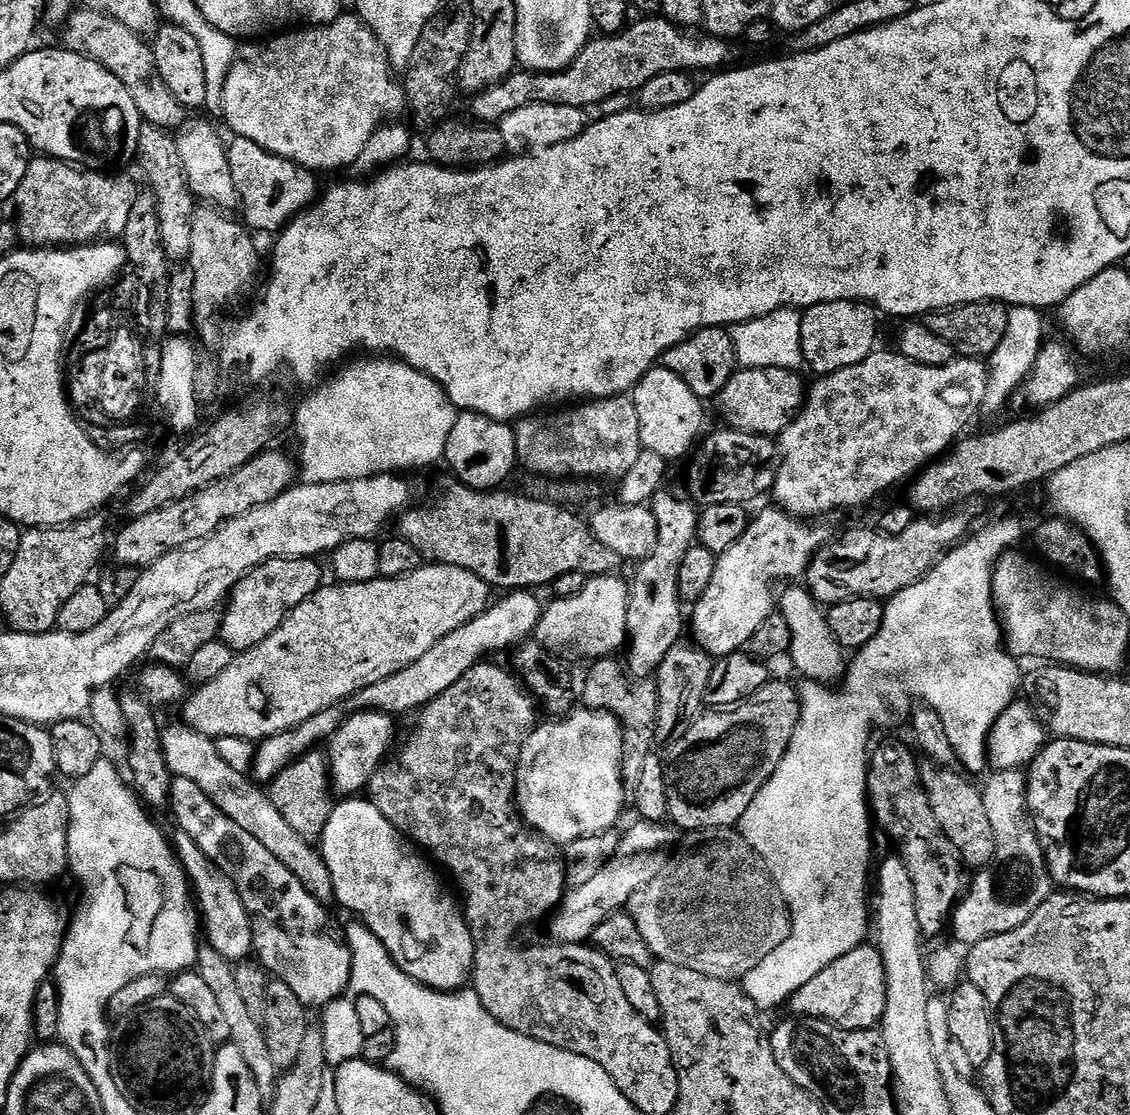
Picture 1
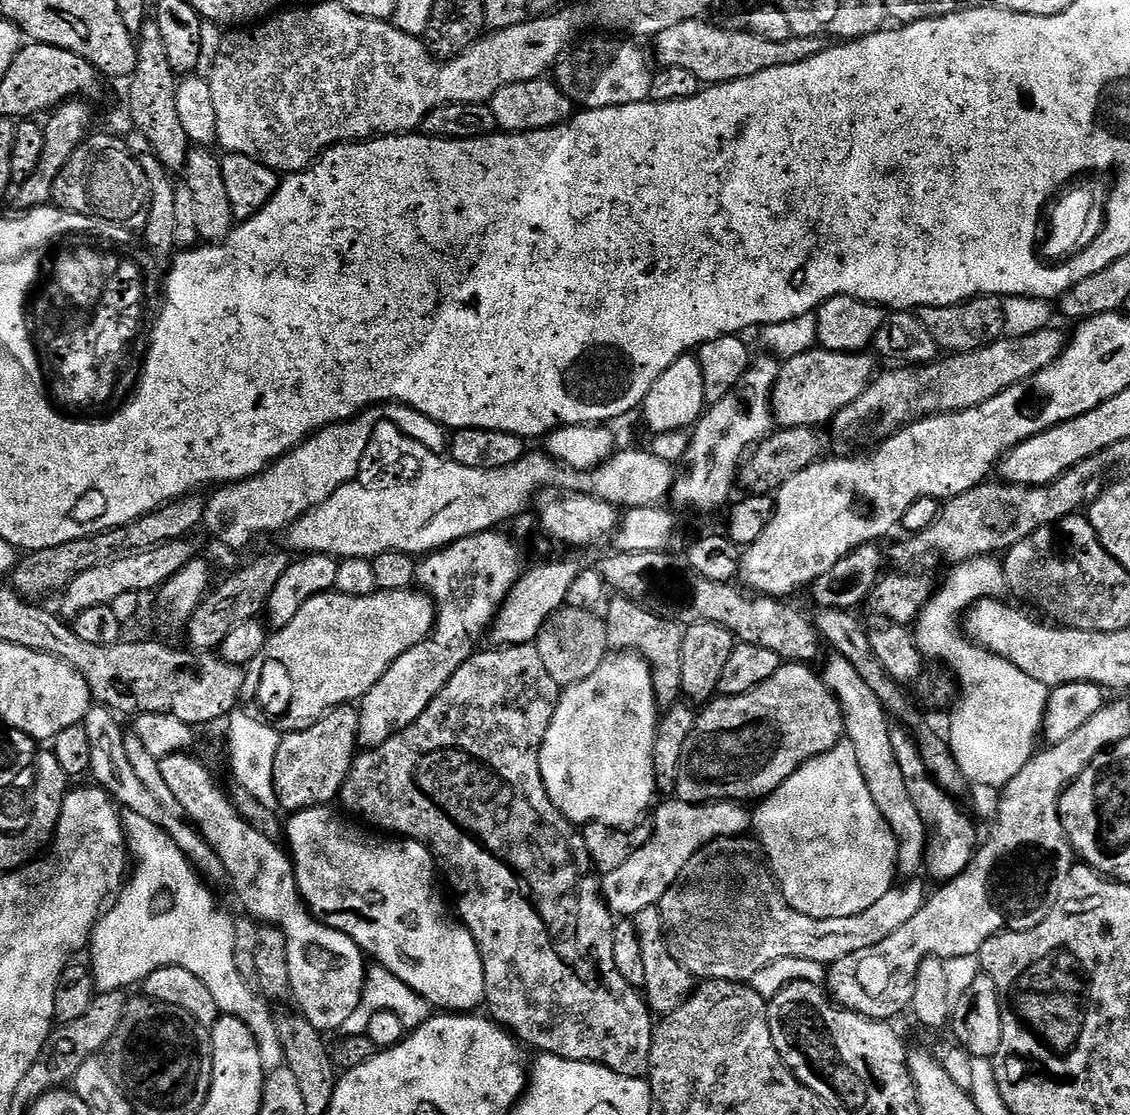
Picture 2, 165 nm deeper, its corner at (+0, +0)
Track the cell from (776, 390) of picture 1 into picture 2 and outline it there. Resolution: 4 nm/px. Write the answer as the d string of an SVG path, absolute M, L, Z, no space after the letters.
M819 346L812 347L808 352L798 354L796 357L785 359L780 366L778 382L772 387L772 419L780 428L814 428L819 429L820 424L835 421L836 416L850 402L860 397L865 389L871 386L877 375L878 360L875 355L867 351L862 352L835 352Z

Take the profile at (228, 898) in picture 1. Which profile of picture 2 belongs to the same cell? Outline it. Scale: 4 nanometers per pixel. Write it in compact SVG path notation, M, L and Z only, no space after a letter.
M93 706L88 709L82 721L86 734L90 737L90 776L99 787L103 788L121 809L139 814L141 818L150 818L160 828L165 828L170 838L177 846L188 855L188 859L196 865L209 885L225 883L228 871L218 858L216 851L204 840L191 823L185 822L181 817L171 817L162 810L162 805L149 792L133 771L133 766L126 754L126 728L123 728L121 717L111 708Z

